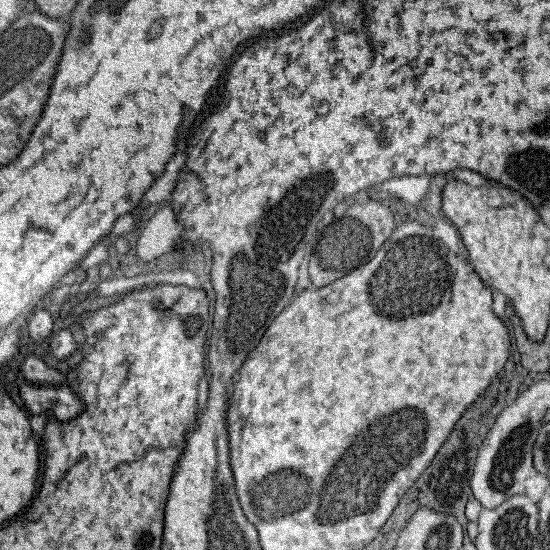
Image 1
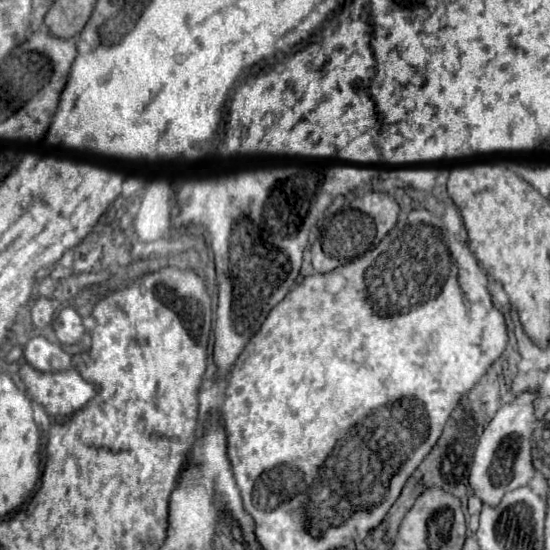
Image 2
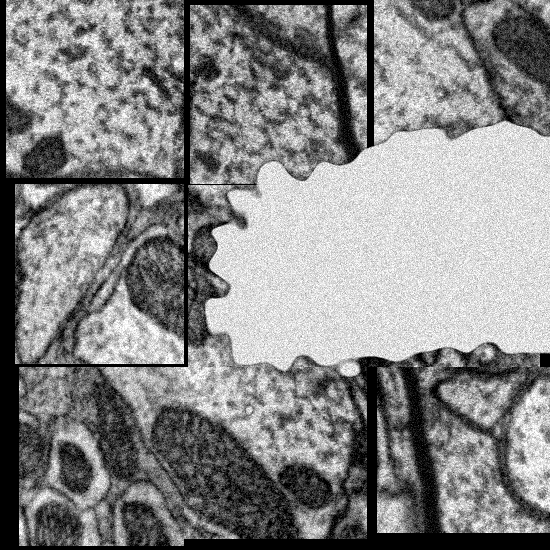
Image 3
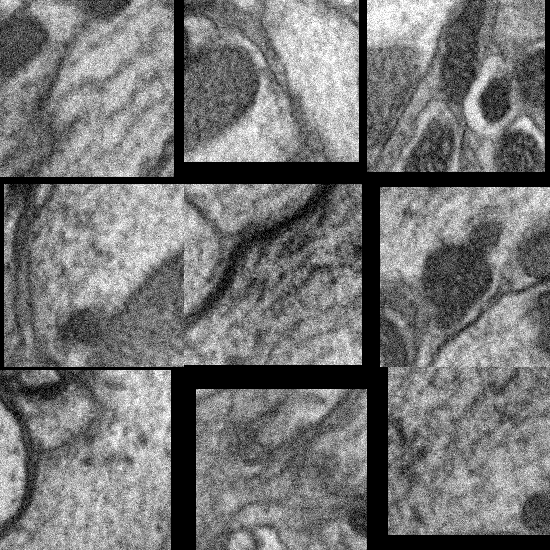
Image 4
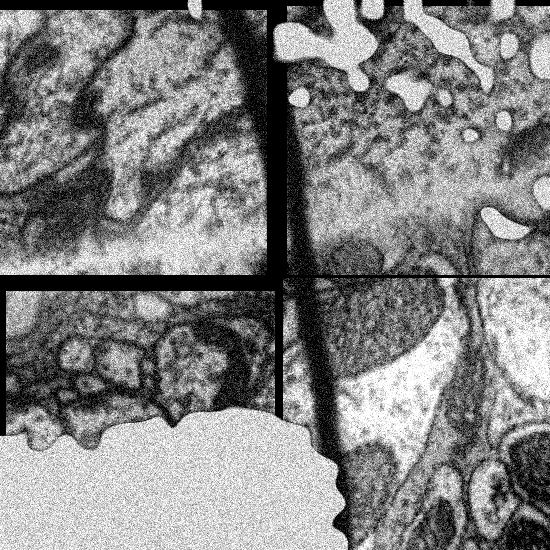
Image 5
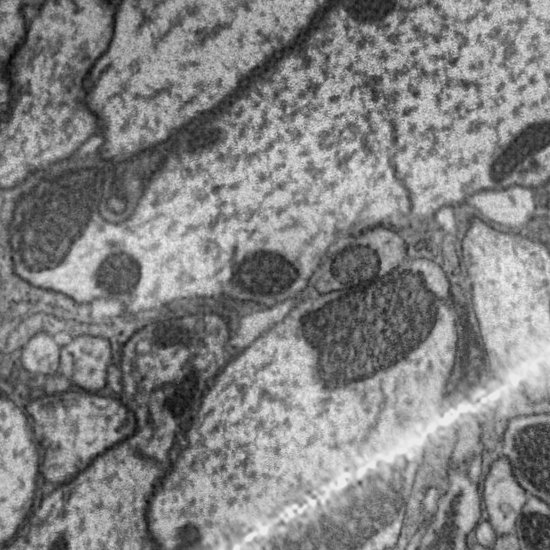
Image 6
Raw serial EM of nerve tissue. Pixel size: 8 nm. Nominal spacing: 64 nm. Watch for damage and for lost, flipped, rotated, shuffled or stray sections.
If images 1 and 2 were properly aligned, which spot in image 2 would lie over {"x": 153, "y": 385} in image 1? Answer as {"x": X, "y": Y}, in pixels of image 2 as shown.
{"x": 154, "y": 375}

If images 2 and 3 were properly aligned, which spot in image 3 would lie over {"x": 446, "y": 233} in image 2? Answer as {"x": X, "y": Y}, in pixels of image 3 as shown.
{"x": 133, "y": 246}

